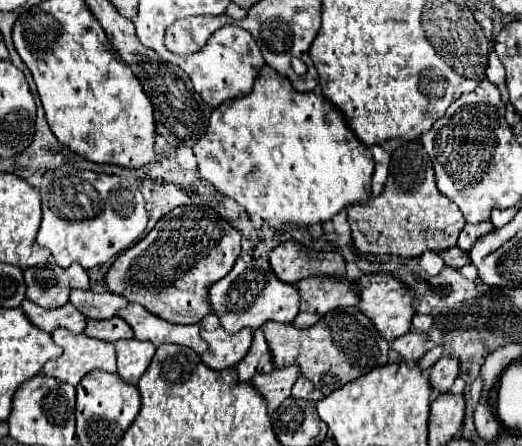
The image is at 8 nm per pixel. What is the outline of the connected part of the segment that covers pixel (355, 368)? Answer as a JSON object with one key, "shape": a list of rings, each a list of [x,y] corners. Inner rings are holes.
{"shape":[[[357,308],[333,310],[333,314],[325,314],[317,326],[309,330],[297,330],[291,324],[267,322],[261,326],[265,340],[269,342],[273,366],[299,366],[301,374],[313,382],[323,394],[331,394],[351,380],[371,372],[373,368],[385,366],[389,356],[389,344],[377,334],[375,326],[361,314]]]}

